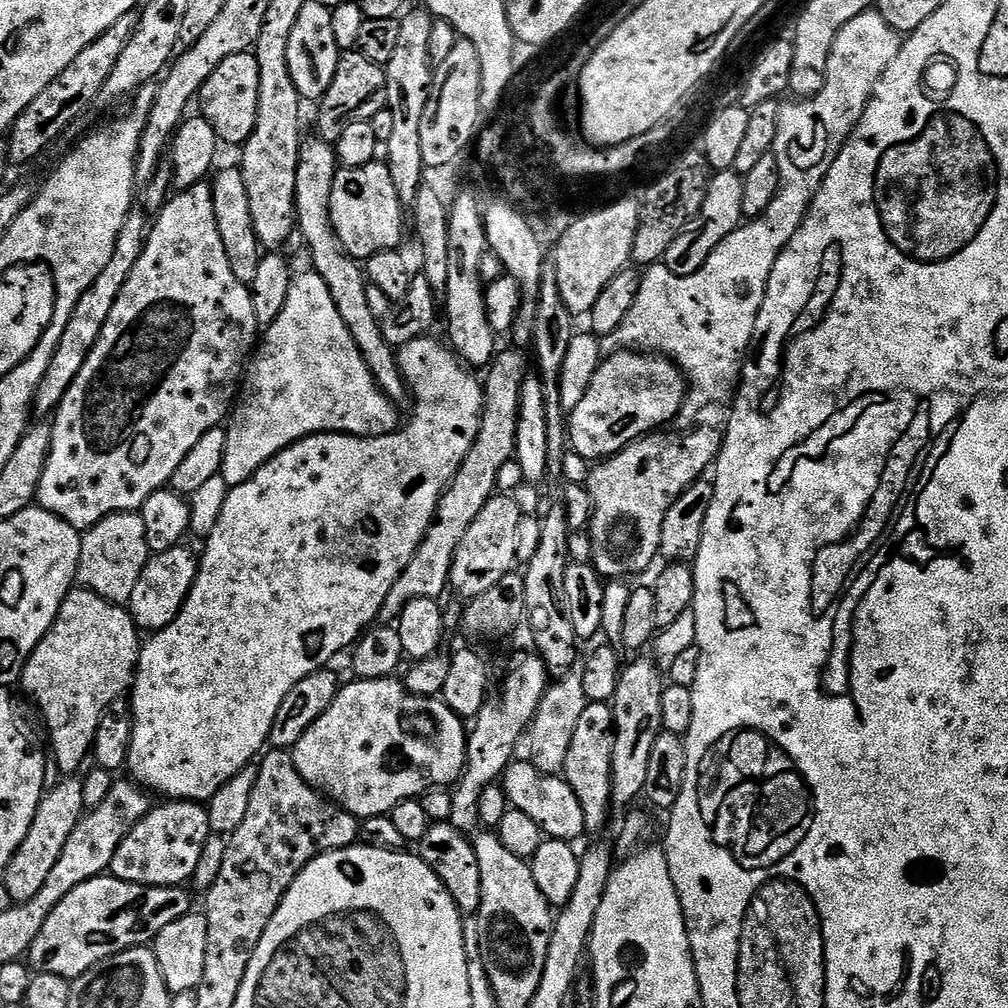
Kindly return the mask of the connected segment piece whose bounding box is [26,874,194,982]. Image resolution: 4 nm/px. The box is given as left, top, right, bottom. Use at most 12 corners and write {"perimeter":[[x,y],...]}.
{"perimeter":[[95,876],[26,960],[70,982],[193,911],[187,887]]}

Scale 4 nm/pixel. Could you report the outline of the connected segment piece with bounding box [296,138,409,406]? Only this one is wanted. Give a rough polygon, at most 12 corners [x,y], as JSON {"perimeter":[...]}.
{"perimeter":[[305,139],[296,171],[298,232],[374,382],[403,405],[397,349],[366,303],[366,276],[326,211],[338,161]]}

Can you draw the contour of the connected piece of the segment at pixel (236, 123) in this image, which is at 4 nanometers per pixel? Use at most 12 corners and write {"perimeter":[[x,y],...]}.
{"perimeter":[[251,51],[225,56],[199,111],[243,145],[256,125],[260,71]]}

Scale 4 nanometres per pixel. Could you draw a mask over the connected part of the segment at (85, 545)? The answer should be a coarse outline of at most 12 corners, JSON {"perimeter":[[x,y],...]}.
{"perimeter":[[141,515],[81,537],[76,580],[122,606],[149,559]]}

